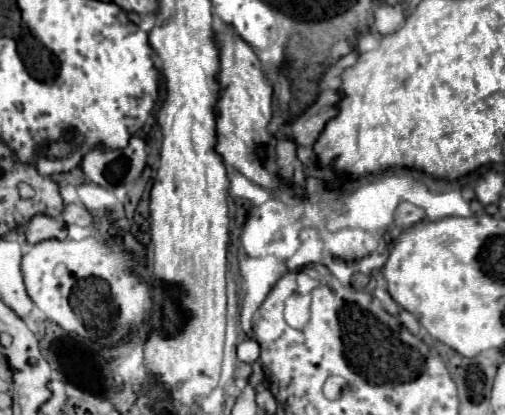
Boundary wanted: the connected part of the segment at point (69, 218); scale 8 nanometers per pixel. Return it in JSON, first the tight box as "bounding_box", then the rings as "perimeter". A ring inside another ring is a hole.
{"bounding_box":[63,205,95,227],"perimeter":[[[67,205],[63,209],[63,221],[67,225],[75,223],[75,225],[81,225],[81,227],[91,227],[95,217],[91,211],[87,211],[83,205]]]}

